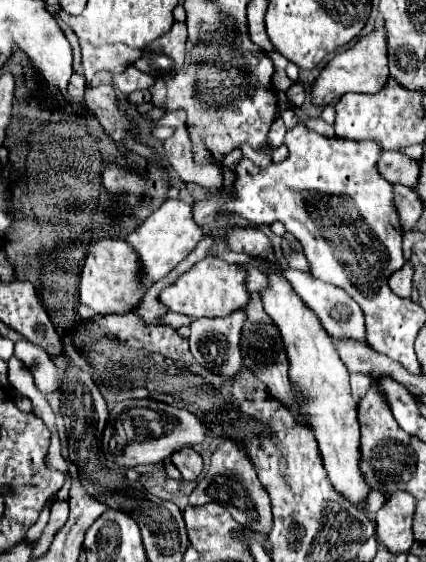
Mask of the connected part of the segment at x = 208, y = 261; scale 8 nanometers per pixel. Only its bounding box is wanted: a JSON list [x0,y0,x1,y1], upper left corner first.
[160,255,250,319]

